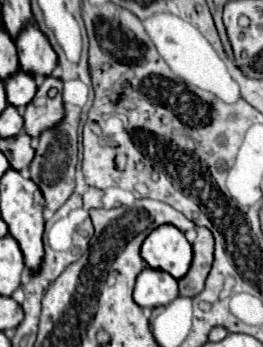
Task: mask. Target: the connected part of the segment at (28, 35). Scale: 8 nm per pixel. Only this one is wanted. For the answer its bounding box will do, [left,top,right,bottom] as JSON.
[16,24,58,78]

